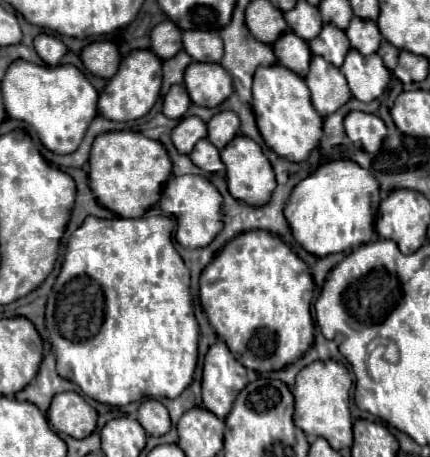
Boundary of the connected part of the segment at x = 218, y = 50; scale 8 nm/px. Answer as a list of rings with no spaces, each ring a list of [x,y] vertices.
[[[183,31],[183,47],[193,61],[219,63],[223,57],[223,41],[217,31]]]

